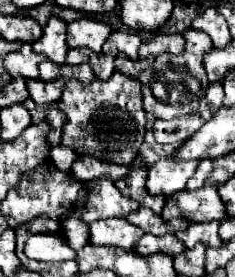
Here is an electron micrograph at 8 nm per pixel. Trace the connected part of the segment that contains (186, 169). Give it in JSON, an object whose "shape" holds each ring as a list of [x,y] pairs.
{"shape":[[[164,157],[150,167],[146,189],[150,195],[174,195],[176,191],[186,189],[186,181],[192,177],[192,171],[196,171],[196,163]]]}

